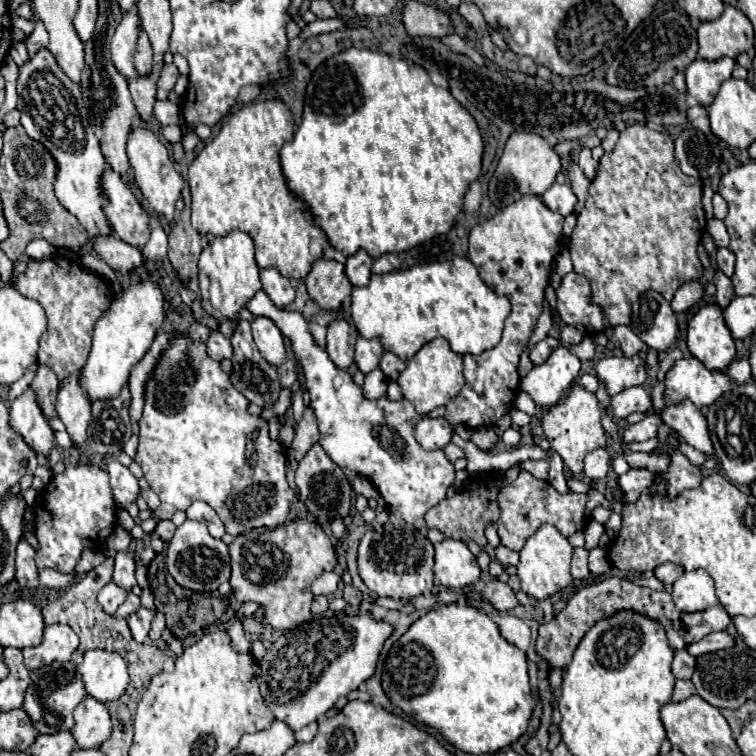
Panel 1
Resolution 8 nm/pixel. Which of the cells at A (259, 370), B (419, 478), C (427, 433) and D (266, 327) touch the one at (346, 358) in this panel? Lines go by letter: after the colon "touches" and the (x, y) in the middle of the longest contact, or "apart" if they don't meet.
A: apart
B: touches (333, 361)
C: apart
D: apart

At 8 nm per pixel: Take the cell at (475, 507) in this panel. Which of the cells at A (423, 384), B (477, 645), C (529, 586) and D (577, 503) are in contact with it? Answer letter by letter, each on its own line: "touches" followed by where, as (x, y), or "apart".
A: apart
B: apart
C: apart
D: touches (499, 491)

